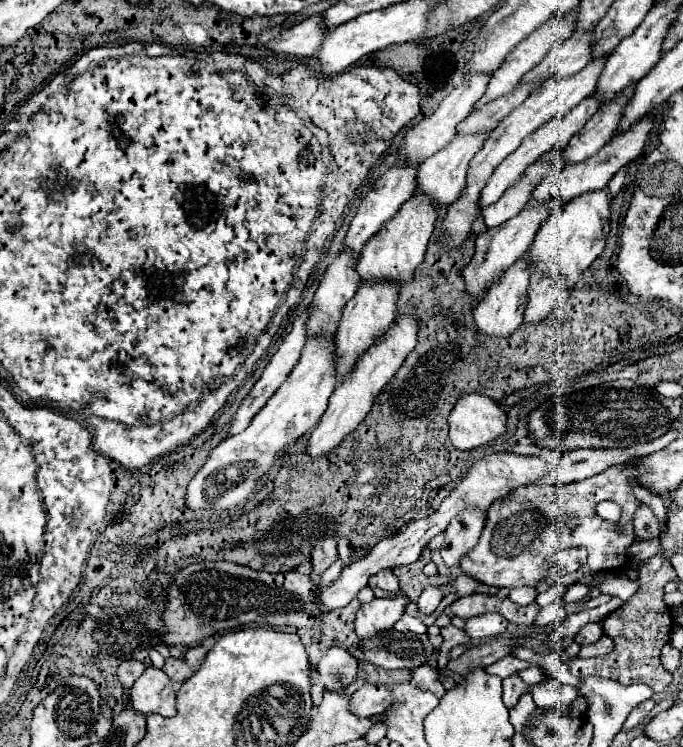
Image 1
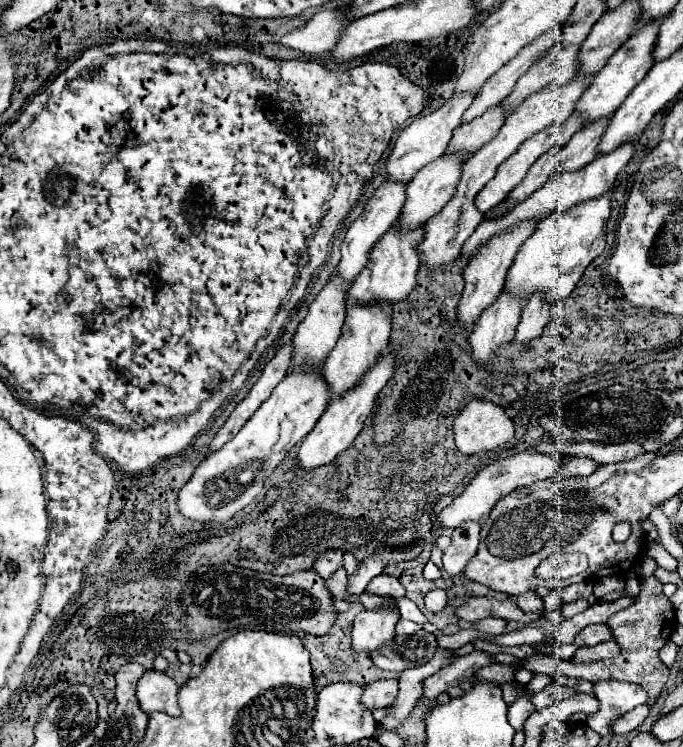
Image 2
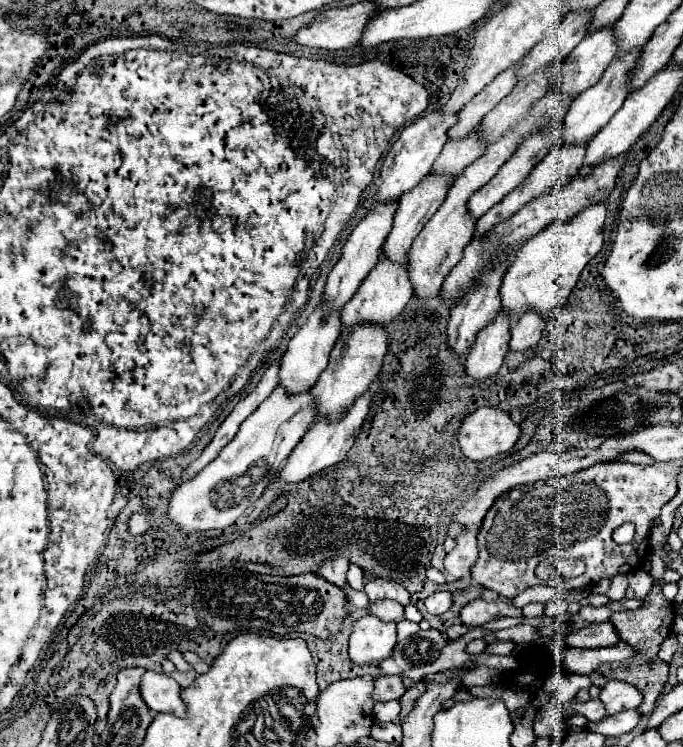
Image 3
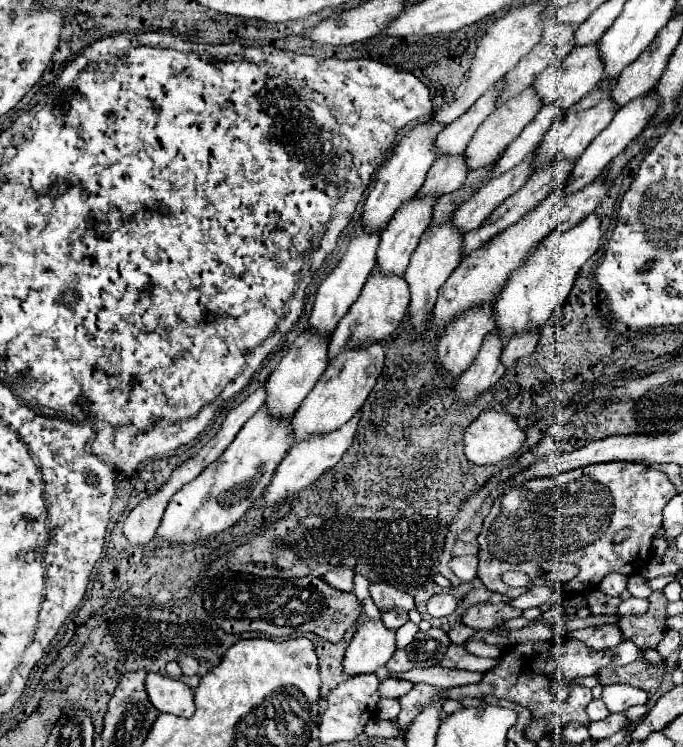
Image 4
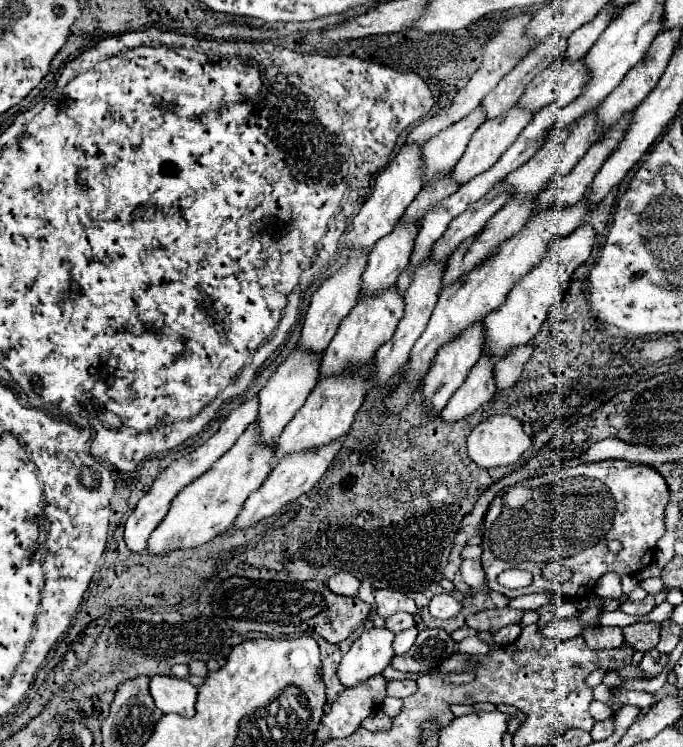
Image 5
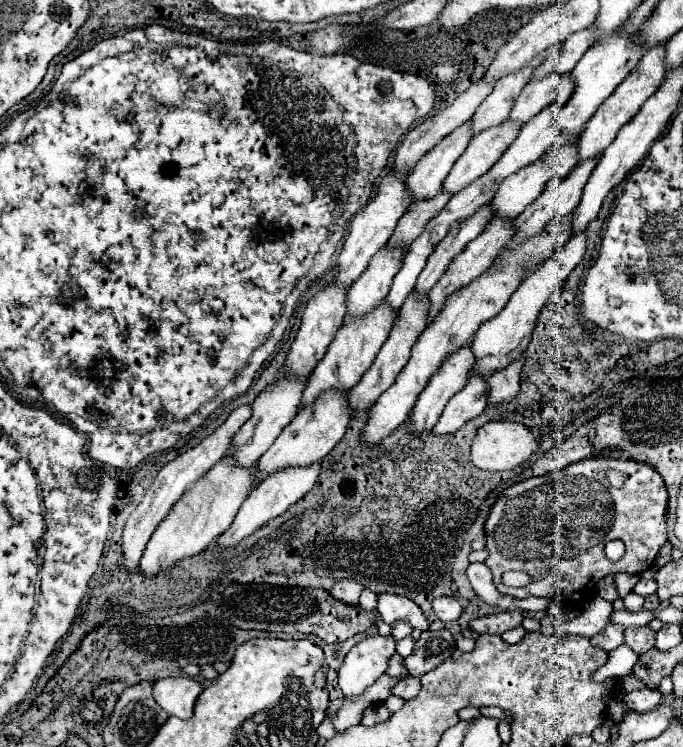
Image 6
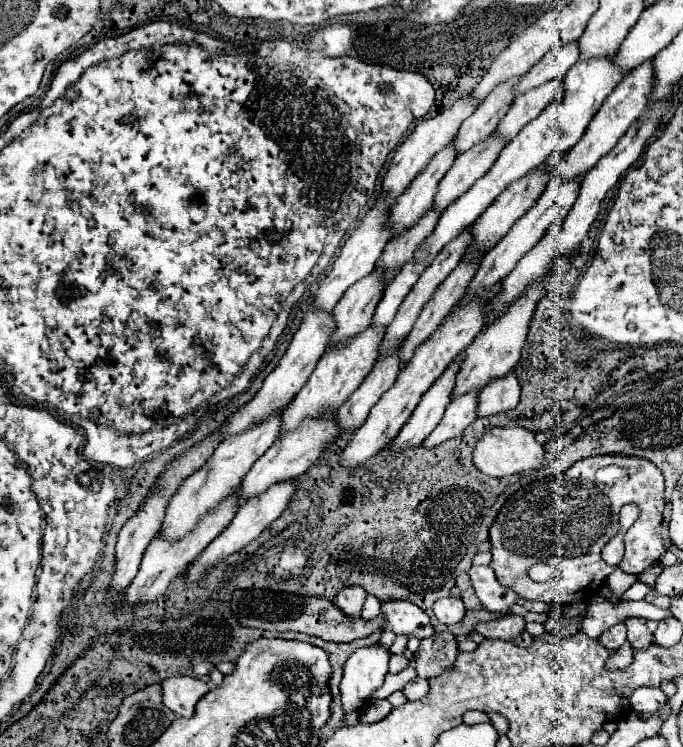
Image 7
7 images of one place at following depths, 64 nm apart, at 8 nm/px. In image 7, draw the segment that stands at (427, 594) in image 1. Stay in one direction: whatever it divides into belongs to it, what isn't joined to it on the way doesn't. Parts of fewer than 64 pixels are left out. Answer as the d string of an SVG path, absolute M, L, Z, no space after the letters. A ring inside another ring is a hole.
M448 596L448 598L440 598L434 602L434 614L436 618L440 618L442 624L456 624L464 618L466 608L460 598Z

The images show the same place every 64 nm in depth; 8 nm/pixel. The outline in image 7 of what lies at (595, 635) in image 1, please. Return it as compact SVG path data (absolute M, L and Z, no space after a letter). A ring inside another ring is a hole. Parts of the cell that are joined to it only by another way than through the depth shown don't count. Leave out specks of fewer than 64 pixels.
M616 624L610 630L606 630L600 638L600 644L604 644L606 648L614 648L618 650L624 642L626 642L626 624Z

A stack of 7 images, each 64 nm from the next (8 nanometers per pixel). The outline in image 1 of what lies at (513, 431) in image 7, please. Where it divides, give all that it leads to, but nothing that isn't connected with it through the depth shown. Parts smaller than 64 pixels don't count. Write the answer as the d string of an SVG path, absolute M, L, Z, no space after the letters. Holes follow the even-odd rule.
M480 394L460 398L448 420L450 440L458 450L488 446L508 432L502 408Z

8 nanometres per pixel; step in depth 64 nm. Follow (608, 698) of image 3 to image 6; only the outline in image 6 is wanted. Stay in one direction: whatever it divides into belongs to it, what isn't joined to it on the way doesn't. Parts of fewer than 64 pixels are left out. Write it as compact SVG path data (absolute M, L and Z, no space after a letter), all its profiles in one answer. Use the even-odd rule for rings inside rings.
M642 688L642 690L634 690L634 692L626 694L622 700L630 710L644 714L644 712L650 712L662 704L662 694L658 690Z

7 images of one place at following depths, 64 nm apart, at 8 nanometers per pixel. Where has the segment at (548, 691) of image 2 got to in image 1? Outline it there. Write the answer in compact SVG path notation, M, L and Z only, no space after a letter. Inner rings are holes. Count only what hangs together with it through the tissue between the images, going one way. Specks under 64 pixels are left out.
M546 680L532 690L532 698L538 708L556 708L574 702L578 698L578 690L564 686L558 680Z

